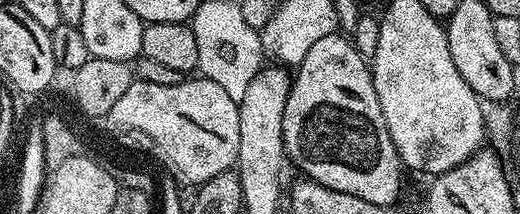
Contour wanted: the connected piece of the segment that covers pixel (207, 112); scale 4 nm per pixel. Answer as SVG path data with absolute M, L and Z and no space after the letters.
M195 78L184 79L182 84L174 84L173 86L157 86L153 82L145 82L141 79L136 79L128 89L125 90L125 94L121 95L121 98L114 103L114 109L109 112L105 117L105 123L111 127L111 132L124 144L127 148L132 148L135 152L148 152L151 156L156 156L165 167L168 168L170 175L174 179L178 180L180 185L187 186L187 184L192 184L192 186L198 186L209 182L209 178L213 178L217 174L226 172L228 170L234 169L236 167L236 160L238 158L238 142L240 141L240 119L239 105L233 99L229 98L229 94L225 94L225 90L221 90L221 86L217 86L217 82L206 78L198 78L199 80L191 80Z

